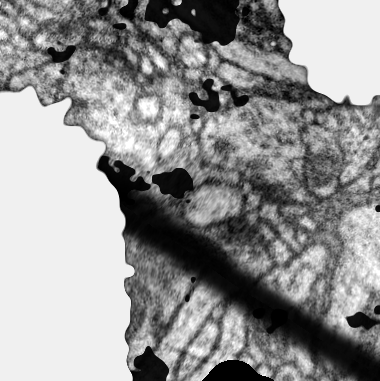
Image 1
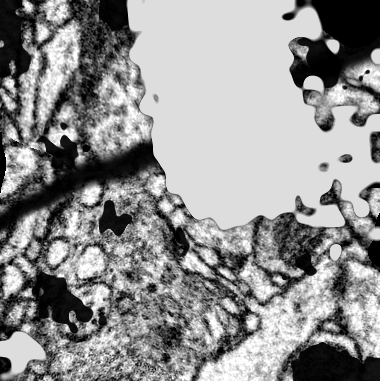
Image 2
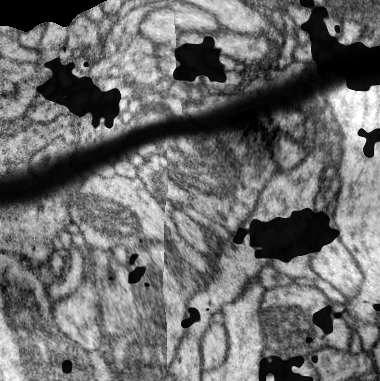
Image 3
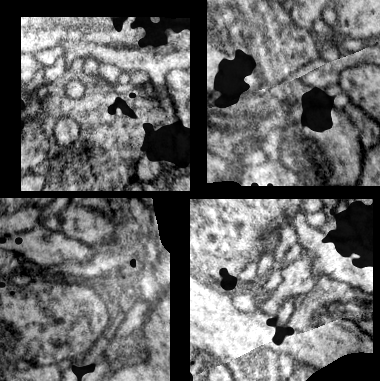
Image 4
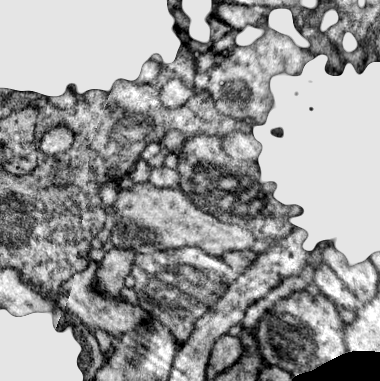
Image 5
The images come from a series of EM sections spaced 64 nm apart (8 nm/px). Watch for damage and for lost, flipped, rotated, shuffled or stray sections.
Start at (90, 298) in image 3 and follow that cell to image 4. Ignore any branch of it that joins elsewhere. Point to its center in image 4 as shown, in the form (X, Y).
(299, 281)

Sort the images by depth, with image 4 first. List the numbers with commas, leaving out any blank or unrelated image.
4, 2, 5, 1, 3

